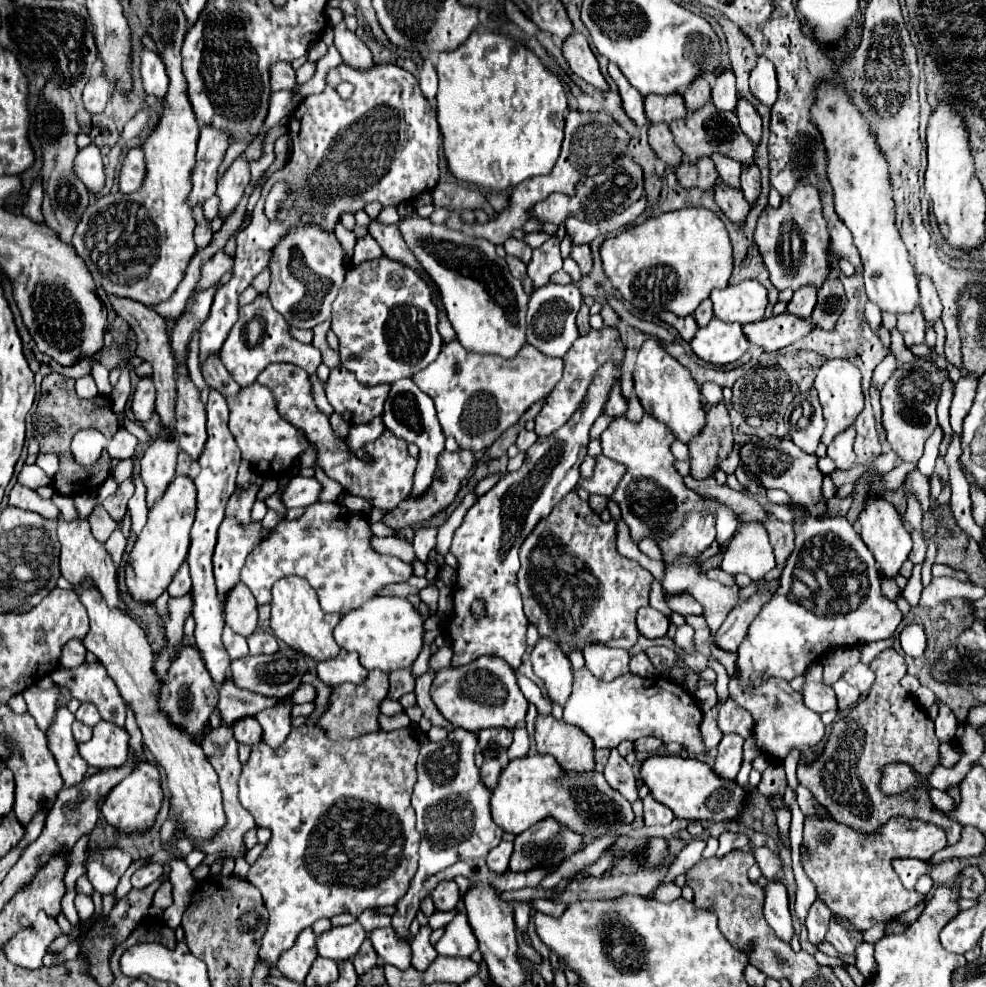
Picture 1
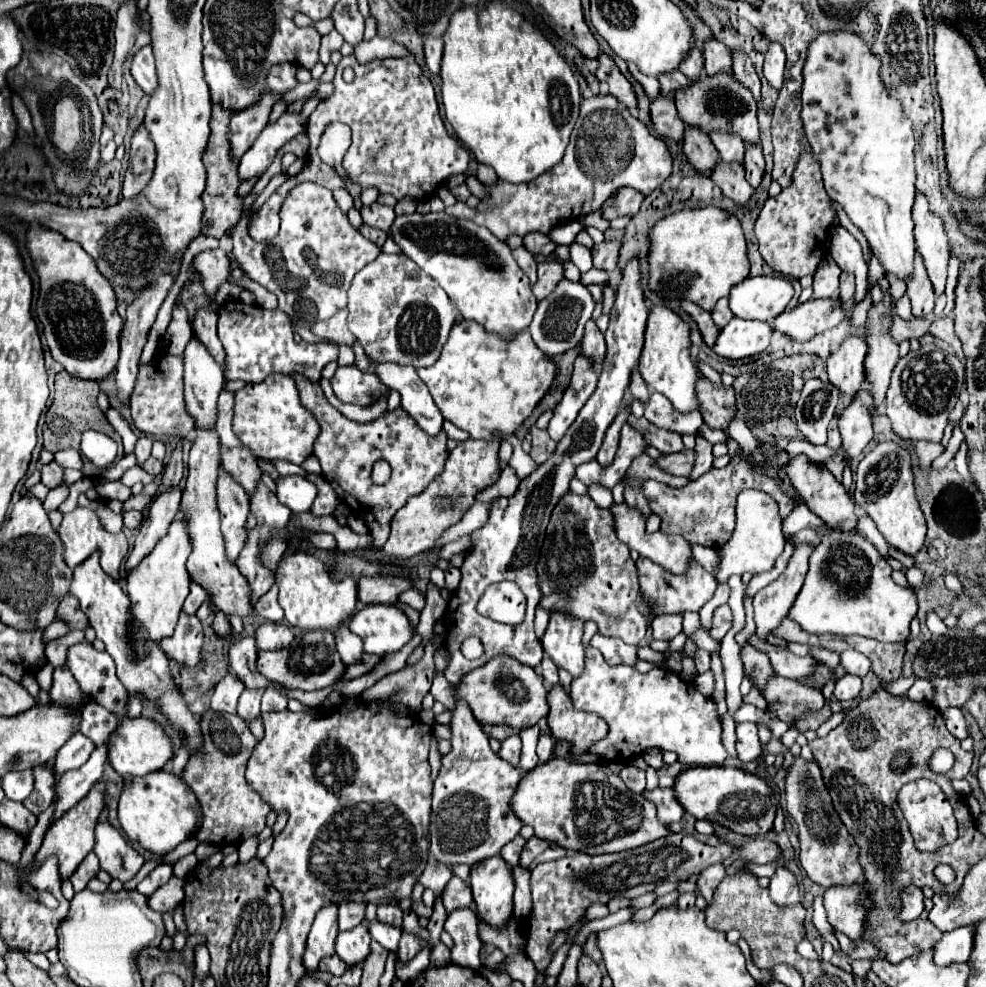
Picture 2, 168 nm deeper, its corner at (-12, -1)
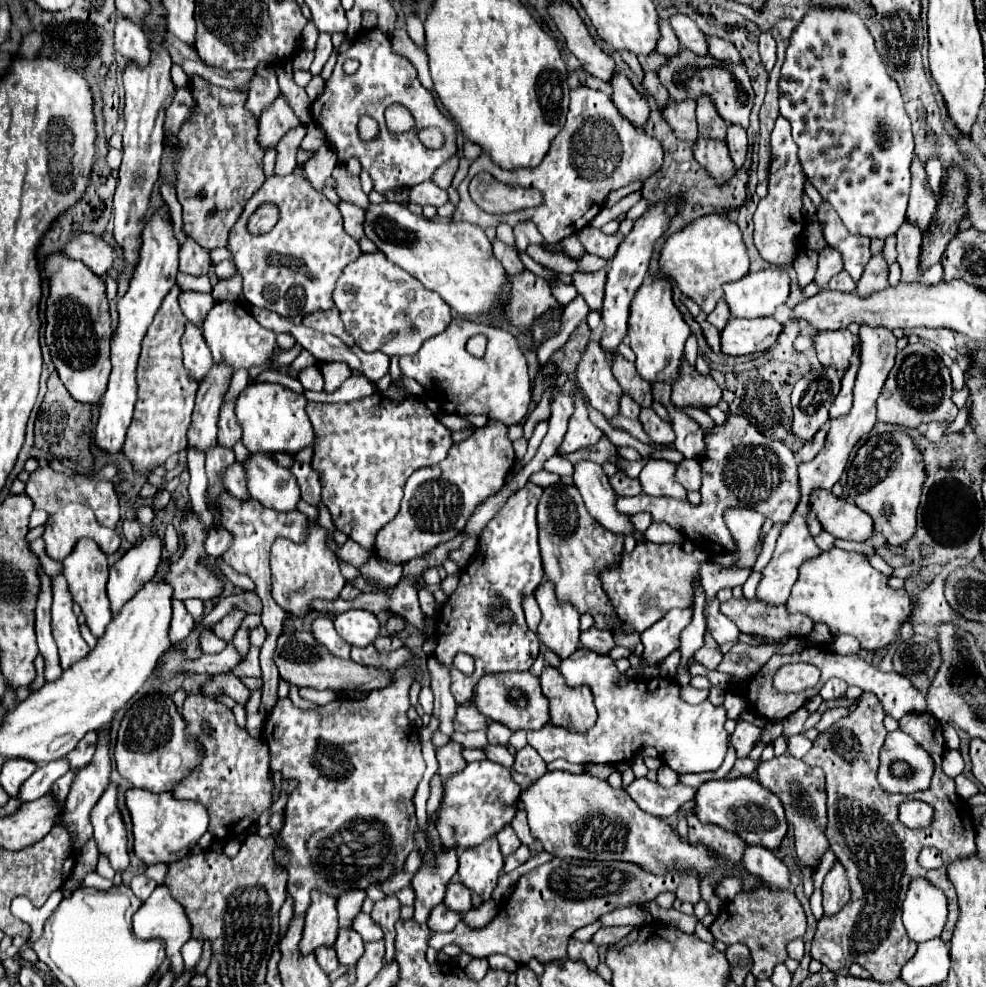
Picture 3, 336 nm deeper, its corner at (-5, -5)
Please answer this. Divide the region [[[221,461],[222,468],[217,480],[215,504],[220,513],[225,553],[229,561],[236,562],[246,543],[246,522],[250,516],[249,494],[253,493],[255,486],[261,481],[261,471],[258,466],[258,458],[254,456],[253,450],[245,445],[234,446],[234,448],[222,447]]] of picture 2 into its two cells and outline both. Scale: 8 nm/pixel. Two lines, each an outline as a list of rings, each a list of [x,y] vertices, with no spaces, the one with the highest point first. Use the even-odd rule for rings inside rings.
[[[241,445],[234,448],[221,448],[222,468],[232,475],[237,483],[240,483],[246,491],[253,493],[255,486],[261,481],[261,471],[258,466],[258,458],[250,450],[249,446]]]
[[[223,468],[217,480],[215,504],[220,513],[225,553],[229,561],[236,562],[246,543],[246,522],[250,516],[249,493]]]

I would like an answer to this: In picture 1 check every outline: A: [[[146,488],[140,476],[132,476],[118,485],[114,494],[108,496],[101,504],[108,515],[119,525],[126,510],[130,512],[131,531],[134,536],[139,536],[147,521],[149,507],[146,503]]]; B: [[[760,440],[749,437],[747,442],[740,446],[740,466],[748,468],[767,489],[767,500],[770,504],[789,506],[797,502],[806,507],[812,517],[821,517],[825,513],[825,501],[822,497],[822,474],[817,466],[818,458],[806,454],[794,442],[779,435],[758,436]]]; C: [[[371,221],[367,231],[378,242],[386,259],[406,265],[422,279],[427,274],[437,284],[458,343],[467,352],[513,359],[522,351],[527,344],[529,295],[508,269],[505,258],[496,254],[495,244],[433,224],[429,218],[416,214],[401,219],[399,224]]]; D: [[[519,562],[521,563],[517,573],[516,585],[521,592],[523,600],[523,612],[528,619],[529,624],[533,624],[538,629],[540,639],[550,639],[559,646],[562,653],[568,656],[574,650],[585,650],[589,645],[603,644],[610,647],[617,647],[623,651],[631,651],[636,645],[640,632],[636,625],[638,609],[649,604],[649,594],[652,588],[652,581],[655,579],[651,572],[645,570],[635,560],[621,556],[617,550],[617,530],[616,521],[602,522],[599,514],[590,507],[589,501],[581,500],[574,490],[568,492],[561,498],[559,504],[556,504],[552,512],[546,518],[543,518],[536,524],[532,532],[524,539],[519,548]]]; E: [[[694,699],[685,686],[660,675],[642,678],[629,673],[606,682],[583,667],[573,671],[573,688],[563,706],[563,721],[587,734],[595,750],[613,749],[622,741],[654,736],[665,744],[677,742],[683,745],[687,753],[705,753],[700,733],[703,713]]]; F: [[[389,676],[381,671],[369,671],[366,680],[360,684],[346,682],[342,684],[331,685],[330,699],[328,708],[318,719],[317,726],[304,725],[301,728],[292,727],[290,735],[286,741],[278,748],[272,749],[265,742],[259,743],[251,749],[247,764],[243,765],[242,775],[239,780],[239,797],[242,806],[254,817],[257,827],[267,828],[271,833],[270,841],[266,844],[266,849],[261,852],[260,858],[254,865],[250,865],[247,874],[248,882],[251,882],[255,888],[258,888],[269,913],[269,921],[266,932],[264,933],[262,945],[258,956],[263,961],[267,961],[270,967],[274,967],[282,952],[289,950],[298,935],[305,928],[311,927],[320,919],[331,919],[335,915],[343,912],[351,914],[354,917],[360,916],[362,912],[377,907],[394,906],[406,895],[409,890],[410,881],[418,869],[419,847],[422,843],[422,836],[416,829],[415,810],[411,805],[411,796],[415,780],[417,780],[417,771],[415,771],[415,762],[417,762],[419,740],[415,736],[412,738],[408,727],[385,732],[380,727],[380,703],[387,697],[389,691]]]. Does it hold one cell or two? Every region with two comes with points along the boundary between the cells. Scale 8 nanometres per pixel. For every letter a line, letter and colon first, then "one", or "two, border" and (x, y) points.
A: two, border (131, 478), (134, 490), (127, 501), (127, 508)
B: two, border (767, 490), (776, 488), (785, 491), (793, 500)
C: two, border (399, 224), (398, 227), (405, 244), (427, 273)
D: one
E: one
F: two, border (318, 724), (322, 732), (329, 739), (333, 740), (354, 739), (368, 732), (381, 731)

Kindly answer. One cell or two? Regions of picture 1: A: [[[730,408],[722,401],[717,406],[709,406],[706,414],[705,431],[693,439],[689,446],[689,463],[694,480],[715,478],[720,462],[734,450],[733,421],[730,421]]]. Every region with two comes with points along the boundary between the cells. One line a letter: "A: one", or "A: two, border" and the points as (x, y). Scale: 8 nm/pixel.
A: one

